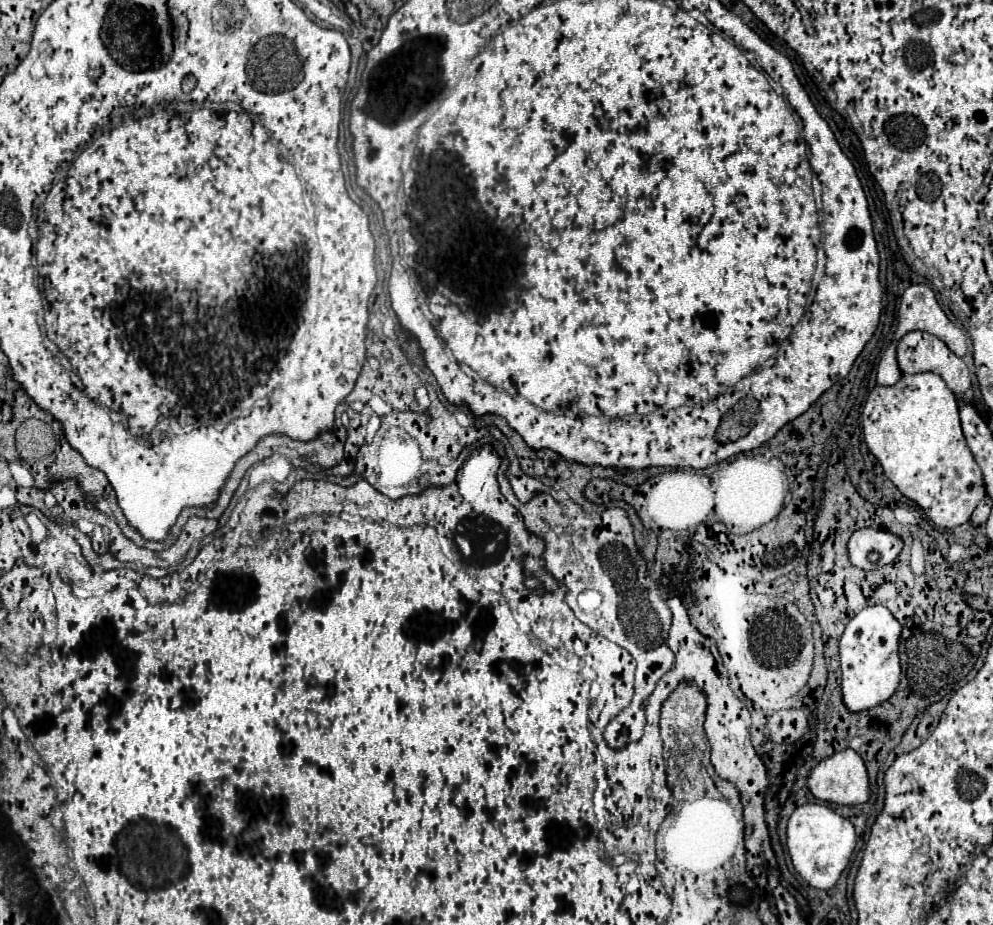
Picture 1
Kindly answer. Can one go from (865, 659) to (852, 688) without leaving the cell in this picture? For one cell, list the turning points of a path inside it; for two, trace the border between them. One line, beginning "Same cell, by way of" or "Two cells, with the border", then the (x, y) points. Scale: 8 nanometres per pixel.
Same cell, by way of (863, 689)

